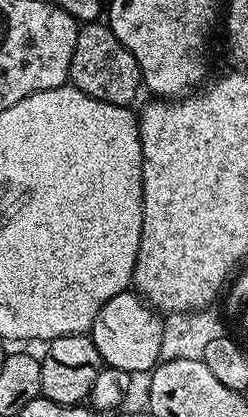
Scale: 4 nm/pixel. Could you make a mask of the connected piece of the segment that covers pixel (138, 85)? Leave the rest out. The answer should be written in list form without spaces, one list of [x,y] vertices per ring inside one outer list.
[[[87,22],[77,34],[77,46],[73,46],[70,83],[89,98],[109,102],[126,108],[134,105],[135,95],[143,88],[143,75],[137,66],[137,58],[121,46],[113,30],[103,22]]]

